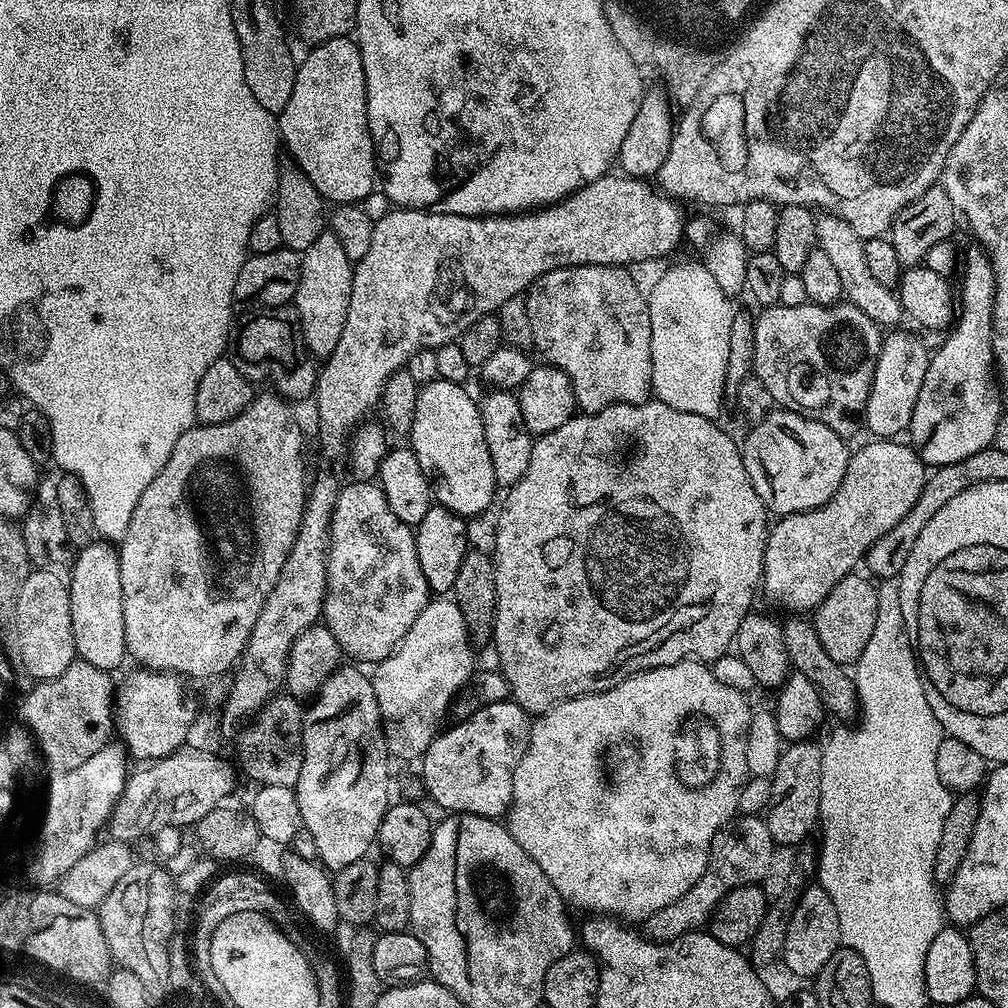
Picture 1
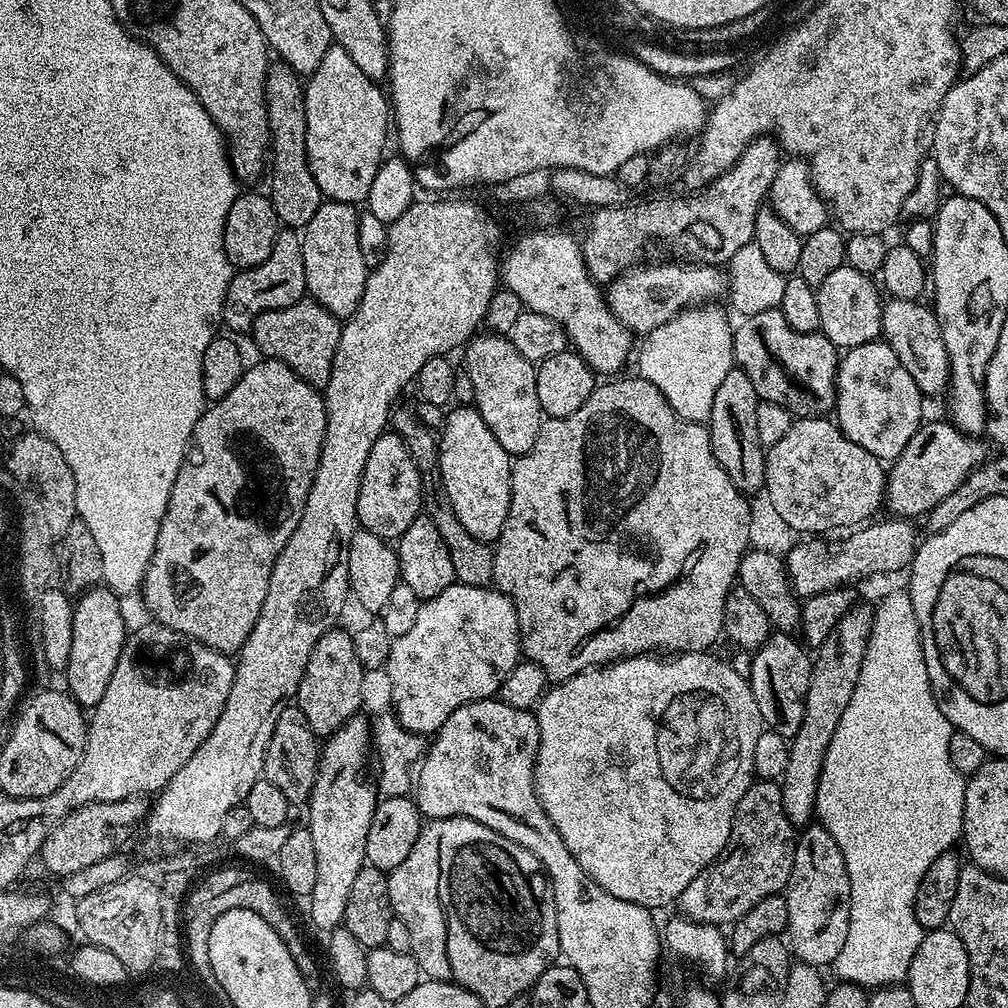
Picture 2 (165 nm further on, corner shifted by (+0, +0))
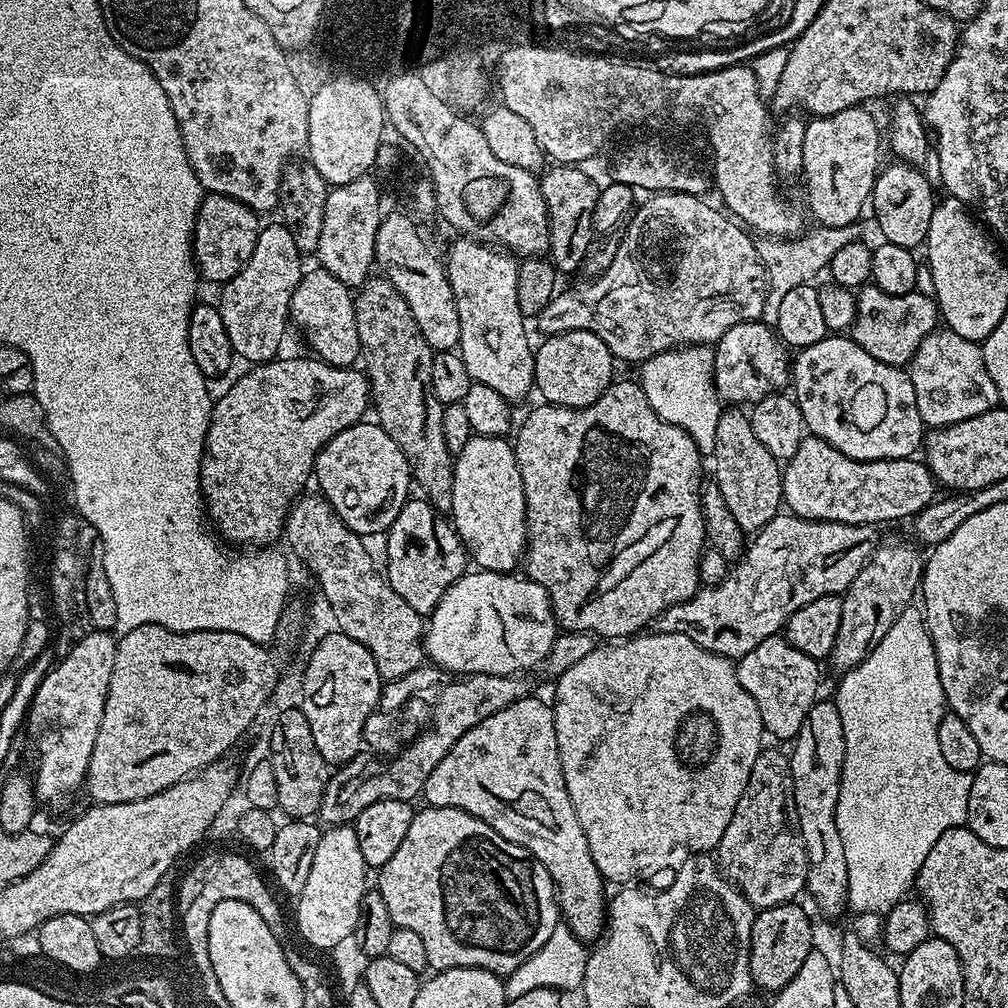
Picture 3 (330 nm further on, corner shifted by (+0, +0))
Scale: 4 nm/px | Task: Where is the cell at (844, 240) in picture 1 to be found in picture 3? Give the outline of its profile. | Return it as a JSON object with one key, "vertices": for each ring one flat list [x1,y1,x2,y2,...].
{"vertices":[[937,330,922,338,906,371,914,386,918,414,922,414,929,429,966,422,1000,404,994,378,986,370,983,347,977,341,962,338,962,334]]}

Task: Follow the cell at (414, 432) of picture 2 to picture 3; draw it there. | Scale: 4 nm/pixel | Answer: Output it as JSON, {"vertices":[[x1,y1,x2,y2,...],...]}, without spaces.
{"vertices":[[379,274,369,275,368,279,365,280,364,283,360,285,358,291,355,293,354,299,356,302,356,321,358,322,358,338,360,339,362,356,365,361,368,359,368,368,366,367,366,375,368,378,368,383,370,385,370,400,371,400,371,403,374,405,374,412,376,408,377,417,375,416,375,419,378,421,380,427,386,430,386,434,390,434,390,438,394,438,394,442,398,442,398,446,402,450,402,454,404,455,404,457,406,458,406,462,408,463,408,468,412,472,412,478,415,484,415,487,418,489,418,492,420,488,419,495,423,497,423,499,427,500,428,503,431,504,432,507,436,509,437,513,440,513,440,514,451,513,452,503,454,502,454,454,446,446,446,438,442,434,442,414,444,413,444,405,438,402,438,398,436,397,436,395,434,394,434,390,432,389,432,358,434,355,434,350,431,348,431,346,428,345,428,343,426,342,426,338,422,338,422,334,420,333,420,331,418,330,418,326,414,322,414,314,410,314,410,306,406,306,406,298,402,298,402,294,398,294,398,290,395,288,395,286,393,286,393,284,391,284,388,280,384,279,383,276]]}

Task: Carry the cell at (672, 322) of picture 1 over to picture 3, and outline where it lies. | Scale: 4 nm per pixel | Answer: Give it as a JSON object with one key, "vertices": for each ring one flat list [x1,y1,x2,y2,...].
{"vertices":[[707,343,690,344,651,356,639,365,638,383,654,414,658,414,658,418,662,418,666,423,686,430,686,434,694,438,702,454,712,454,716,451,718,418,722,411,722,401,716,395,714,382,715,357,715,351]]}

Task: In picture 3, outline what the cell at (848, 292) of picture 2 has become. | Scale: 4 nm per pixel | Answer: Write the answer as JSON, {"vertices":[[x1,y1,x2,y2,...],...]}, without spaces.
{"vertices":[[869,282,855,293,855,297,856,316,852,319,850,339,858,346,862,346,862,350,866,350,866,354,878,358,878,362,886,362,897,366,911,364,922,338,926,338,930,333,937,331,938,309,936,301,933,297,922,295,921,292,915,291,905,296,891,296]]}

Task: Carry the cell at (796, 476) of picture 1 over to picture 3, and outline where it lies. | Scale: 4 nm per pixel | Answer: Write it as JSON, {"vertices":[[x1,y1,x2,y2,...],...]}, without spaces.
{"vertices":[[809,435,799,444,794,458,787,461,783,467,783,503,798,517,806,520,837,521,839,524,880,526,882,522,892,522,906,516,912,518,926,505,931,504,938,494,937,482,927,463,916,459,911,456,892,460,852,460,824,439]]}

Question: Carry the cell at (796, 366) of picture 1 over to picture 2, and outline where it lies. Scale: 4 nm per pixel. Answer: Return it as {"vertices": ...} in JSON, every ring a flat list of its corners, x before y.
{"vertices":[[779,307,766,309,753,316,745,316,739,322,741,324,735,325,732,334,732,354,740,369,750,374,750,382,754,382,754,390,760,396,761,401,781,403,796,418,823,417,835,409,838,349,824,337,823,332,794,330,780,313]]}

